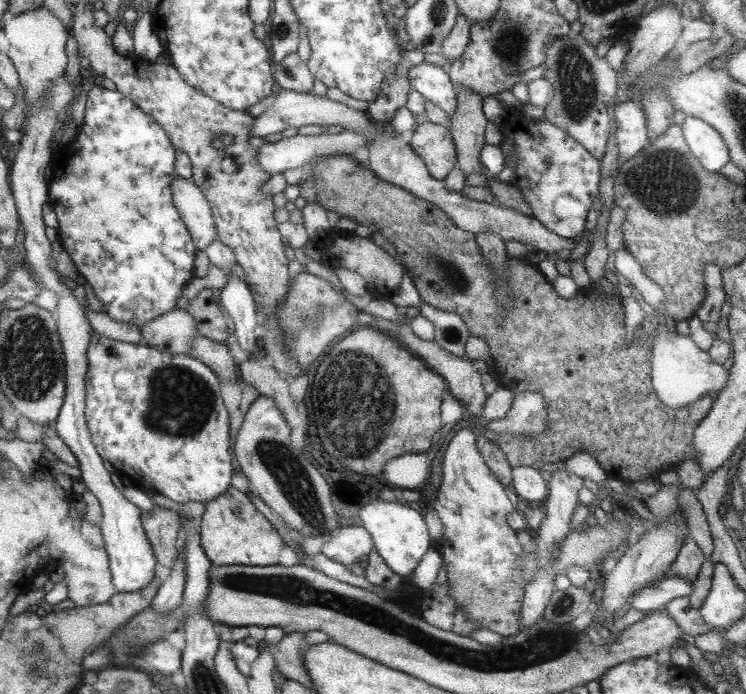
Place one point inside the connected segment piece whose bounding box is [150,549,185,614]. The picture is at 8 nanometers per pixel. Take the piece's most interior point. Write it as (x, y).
(169, 595)

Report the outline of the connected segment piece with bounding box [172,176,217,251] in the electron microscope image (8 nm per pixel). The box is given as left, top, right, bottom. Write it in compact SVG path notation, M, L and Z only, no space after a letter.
M175 176L172 202L179 211L192 241L203 251L216 239L216 223L204 193L190 179Z

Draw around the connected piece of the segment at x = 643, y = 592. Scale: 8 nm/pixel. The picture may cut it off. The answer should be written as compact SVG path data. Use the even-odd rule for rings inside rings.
M685 577L663 578L649 588L638 590L638 593L632 596L631 608L644 614L659 611L673 598L688 597L691 594L691 586L692 580Z

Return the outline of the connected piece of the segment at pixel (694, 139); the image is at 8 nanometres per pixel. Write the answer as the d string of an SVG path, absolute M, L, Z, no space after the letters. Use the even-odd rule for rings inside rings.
M686 116L680 125L688 149L709 172L718 172L728 160L723 139L708 124L693 116Z

